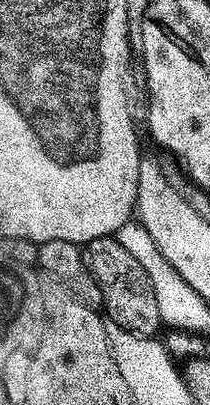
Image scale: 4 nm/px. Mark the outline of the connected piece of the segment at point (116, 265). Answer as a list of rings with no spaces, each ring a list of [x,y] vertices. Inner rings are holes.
[[[116,235],[95,238],[84,245],[83,251],[89,273],[95,282],[99,282],[99,290],[103,294],[104,315],[131,334],[156,337],[163,325],[159,302],[155,302],[155,290],[151,286],[151,278],[147,278],[147,270],[139,266],[139,261],[125,249]]]

